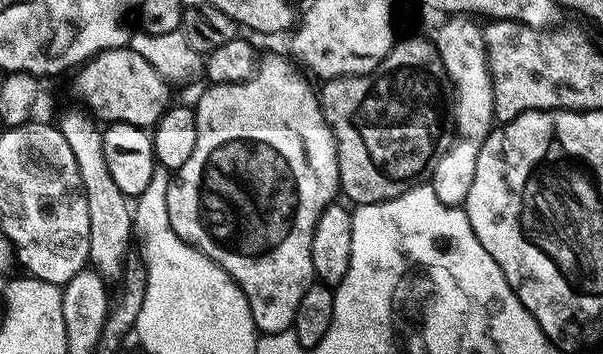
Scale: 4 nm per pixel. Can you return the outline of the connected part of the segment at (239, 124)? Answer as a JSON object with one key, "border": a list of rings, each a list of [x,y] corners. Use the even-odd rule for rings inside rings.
{"border":[[[269,57],[266,61],[264,58],[260,62],[257,72],[251,79],[234,85],[210,84],[209,90],[198,99],[197,105],[195,104],[197,114],[195,151],[191,151],[191,159],[187,159],[187,163],[183,163],[183,167],[176,170],[175,180],[167,191],[167,213],[175,235],[179,235],[179,239],[183,239],[188,245],[195,246],[200,253],[205,253],[219,267],[223,267],[223,271],[227,271],[229,278],[243,291],[251,307],[251,315],[257,324],[257,332],[261,335],[281,335],[277,333],[283,332],[284,329],[285,332],[292,330],[295,311],[299,311],[299,303],[303,300],[303,295],[307,295],[307,291],[315,283],[311,261],[311,241],[316,223],[326,206],[335,201],[341,187],[337,144],[333,138],[333,132],[325,122],[318,94],[304,79],[306,80],[292,60],[284,61],[281,57]]]}

